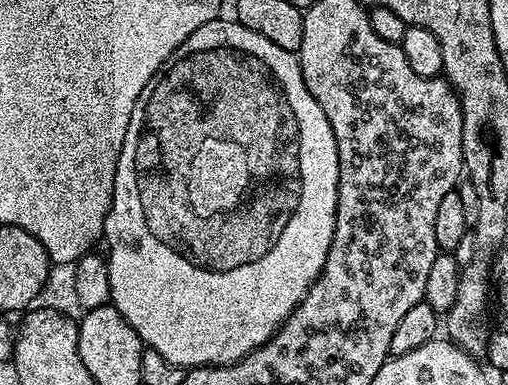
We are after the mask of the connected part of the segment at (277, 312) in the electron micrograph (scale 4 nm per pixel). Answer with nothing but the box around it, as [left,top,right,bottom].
[104,17,339,369]

